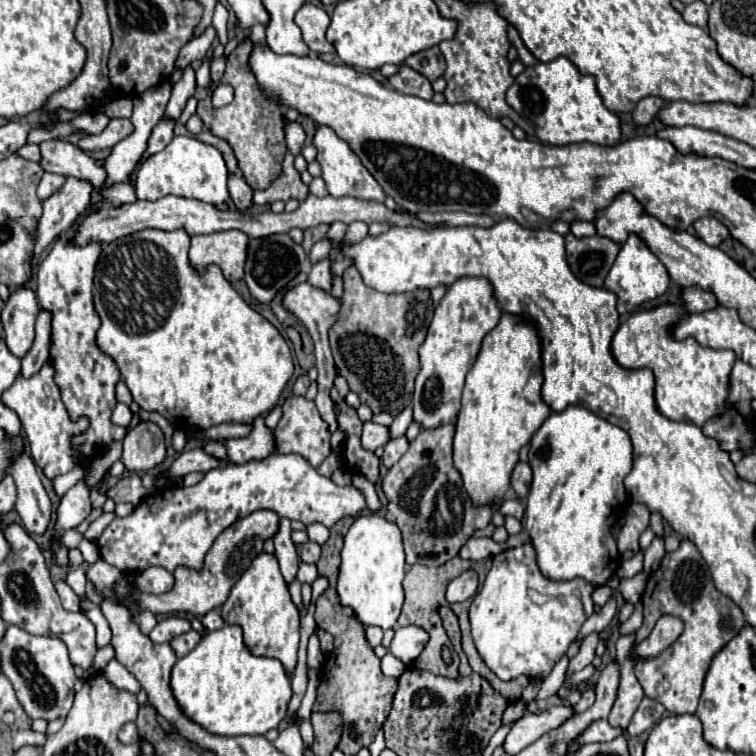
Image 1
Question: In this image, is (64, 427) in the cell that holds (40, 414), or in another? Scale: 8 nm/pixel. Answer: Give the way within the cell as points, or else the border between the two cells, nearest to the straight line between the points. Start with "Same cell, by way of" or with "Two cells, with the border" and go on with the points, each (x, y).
Same cell, by way of (65, 421)

